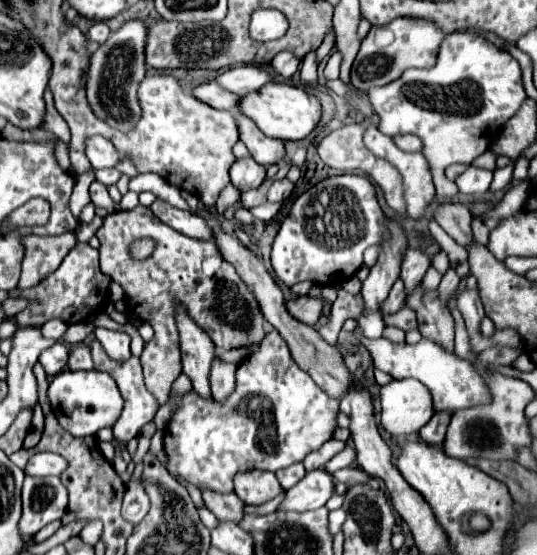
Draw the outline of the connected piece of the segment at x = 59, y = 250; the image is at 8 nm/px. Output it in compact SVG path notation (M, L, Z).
M62 234L62 236L22 236L24 246L24 260L22 260L22 278L18 288L34 288L44 278L48 278L64 260L64 256L74 248L76 240L74 234Z

